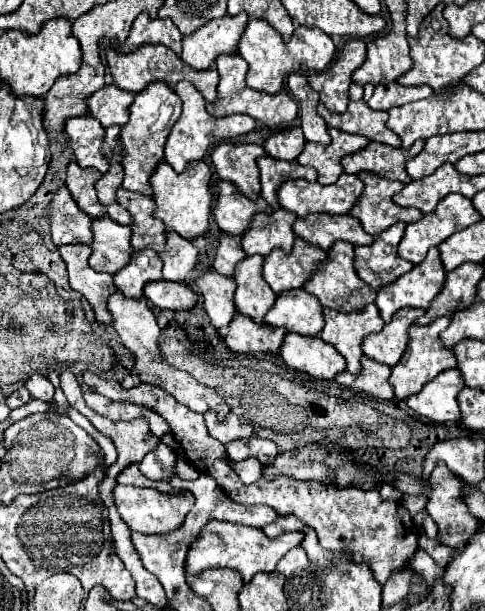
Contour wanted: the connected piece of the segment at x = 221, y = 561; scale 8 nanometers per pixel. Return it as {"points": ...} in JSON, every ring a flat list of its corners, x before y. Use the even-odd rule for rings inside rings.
{"points":[[210,520,202,528,200,538,188,550,186,572,188,574,198,574,198,572,202,572,206,568,232,568,232,570,238,570,242,574,244,582,250,582,252,576,258,574,258,572,274,572,278,560,288,550,300,546,302,540,304,540,302,530,282,532,276,538,268,538,260,528,248,528,248,526,242,526,242,524]]}

